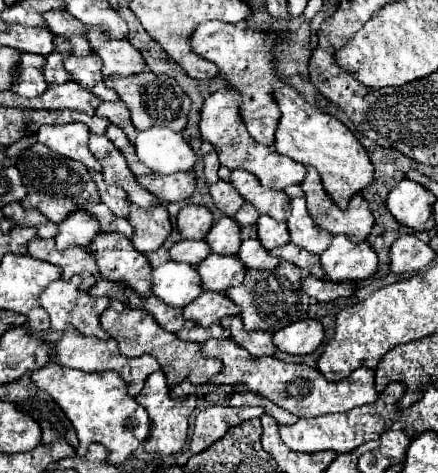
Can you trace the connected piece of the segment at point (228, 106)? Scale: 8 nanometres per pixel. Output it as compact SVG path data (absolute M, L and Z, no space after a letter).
M222 88L216 94L212 94L210 98L206 98L204 106L202 106L202 120L200 120L200 132L202 132L202 140L210 142L218 156L220 156L220 164L236 170L236 168L244 168L252 174L258 176L260 184L266 188L274 188L274 190L284 190L286 186L292 184L302 184L306 178L306 166L300 162L294 162L288 156L278 154L272 146L264 146L258 144L246 130L242 116L240 116L240 104L242 104L242 94L234 88Z

